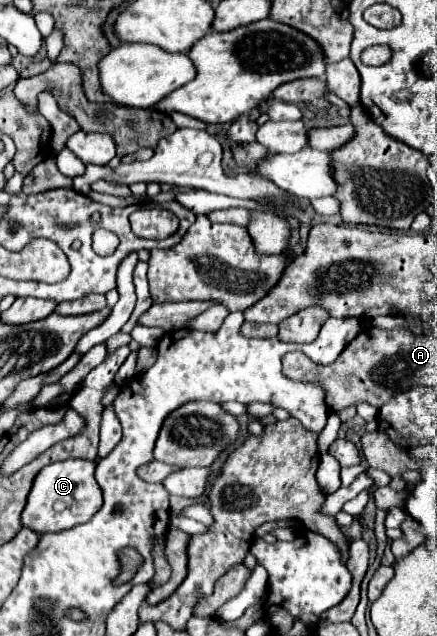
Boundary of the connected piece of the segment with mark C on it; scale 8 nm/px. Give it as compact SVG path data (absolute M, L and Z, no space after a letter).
M64 459L44 467L32 485L28 503L22 513L22 527L36 531L38 535L50 531L64 531L86 523L102 507L102 491L94 479L96 463L84 459Z

